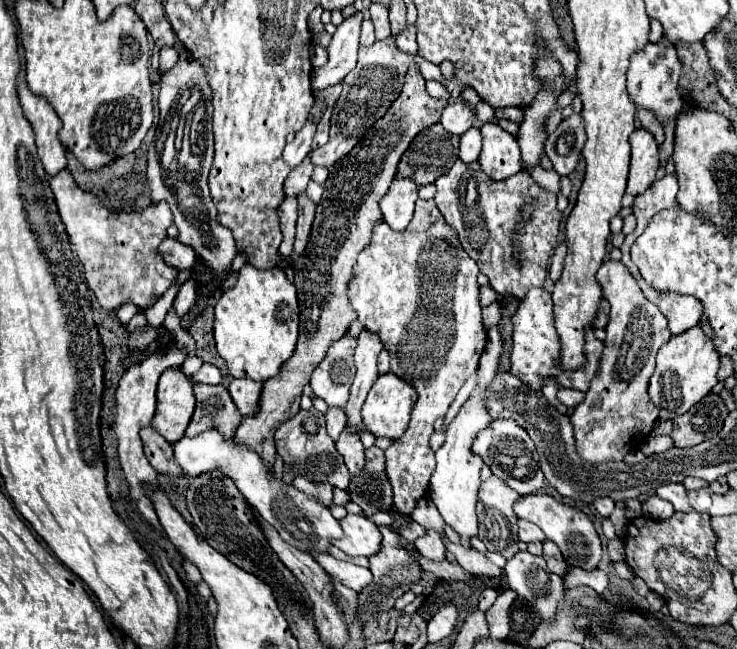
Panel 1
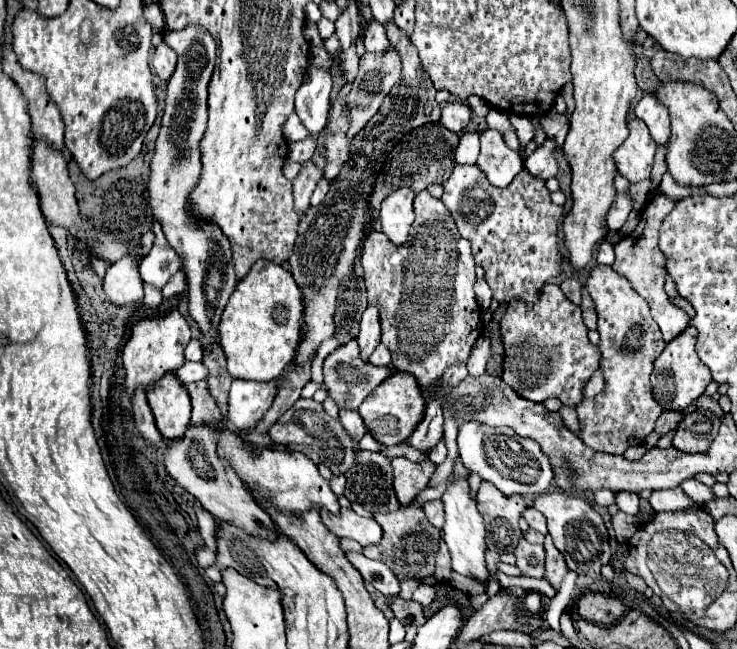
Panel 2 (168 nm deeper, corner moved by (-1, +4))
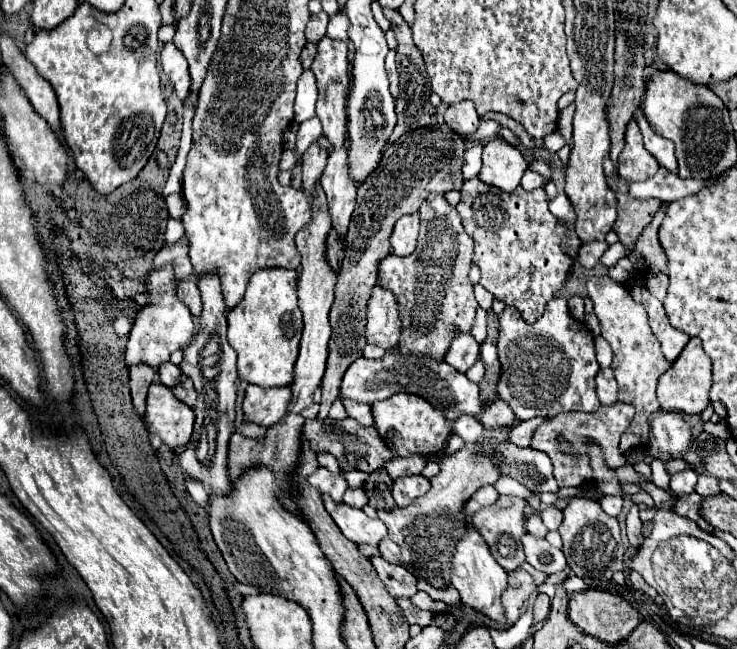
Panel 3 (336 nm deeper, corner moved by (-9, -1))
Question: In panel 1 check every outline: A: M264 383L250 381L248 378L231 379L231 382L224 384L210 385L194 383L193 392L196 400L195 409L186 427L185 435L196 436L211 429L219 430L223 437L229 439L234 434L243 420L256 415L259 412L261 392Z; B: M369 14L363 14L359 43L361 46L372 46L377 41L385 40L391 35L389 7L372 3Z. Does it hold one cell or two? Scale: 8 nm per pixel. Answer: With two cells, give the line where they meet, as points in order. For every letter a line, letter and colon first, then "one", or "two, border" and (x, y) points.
A: two, border (227, 386), (226, 389), (233, 404), (243, 417)
B: two, border (369, 14), (373, 28), (376, 41)

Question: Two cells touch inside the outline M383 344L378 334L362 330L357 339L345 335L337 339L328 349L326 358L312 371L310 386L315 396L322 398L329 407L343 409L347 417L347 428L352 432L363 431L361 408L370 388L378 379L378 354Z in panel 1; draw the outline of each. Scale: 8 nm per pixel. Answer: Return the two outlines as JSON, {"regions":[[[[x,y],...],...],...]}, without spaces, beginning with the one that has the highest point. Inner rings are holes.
{"regions":[[[[365,329],[360,332],[354,352],[355,377],[351,383],[348,403],[344,409],[347,417],[347,428],[351,429],[352,432],[364,429],[361,408],[370,388],[378,379],[377,359],[382,349],[383,344],[378,334]]],[[[345,335],[328,349],[326,358],[312,371],[310,386],[315,396],[322,398],[329,407],[345,409],[356,366],[354,352],[357,339]]]]}

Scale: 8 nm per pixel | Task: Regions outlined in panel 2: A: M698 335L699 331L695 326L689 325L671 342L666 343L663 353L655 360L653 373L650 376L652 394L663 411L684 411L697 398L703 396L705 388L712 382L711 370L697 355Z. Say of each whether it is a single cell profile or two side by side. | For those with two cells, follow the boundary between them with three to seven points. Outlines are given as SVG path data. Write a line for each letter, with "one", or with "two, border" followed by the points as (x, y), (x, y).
A: one

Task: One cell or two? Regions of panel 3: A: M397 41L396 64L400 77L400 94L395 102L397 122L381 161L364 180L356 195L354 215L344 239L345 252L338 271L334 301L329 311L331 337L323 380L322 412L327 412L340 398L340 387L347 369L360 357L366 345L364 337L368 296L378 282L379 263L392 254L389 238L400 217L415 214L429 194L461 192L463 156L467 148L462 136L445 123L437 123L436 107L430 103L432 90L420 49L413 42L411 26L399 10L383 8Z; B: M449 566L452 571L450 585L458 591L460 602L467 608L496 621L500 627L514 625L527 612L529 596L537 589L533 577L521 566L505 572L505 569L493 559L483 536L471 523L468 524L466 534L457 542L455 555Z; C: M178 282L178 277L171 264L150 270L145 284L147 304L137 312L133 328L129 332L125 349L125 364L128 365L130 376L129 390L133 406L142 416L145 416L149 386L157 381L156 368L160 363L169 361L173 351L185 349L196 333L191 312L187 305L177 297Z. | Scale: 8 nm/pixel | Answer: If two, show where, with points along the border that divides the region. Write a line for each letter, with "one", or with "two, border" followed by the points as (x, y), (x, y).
A: two, border (437, 124), (415, 127), (404, 132), (388, 144)
B: two, border (507, 572), (507, 586), (500, 596), (506, 624)
C: two, border (129, 368), (135, 363), (143, 362), (155, 370)

